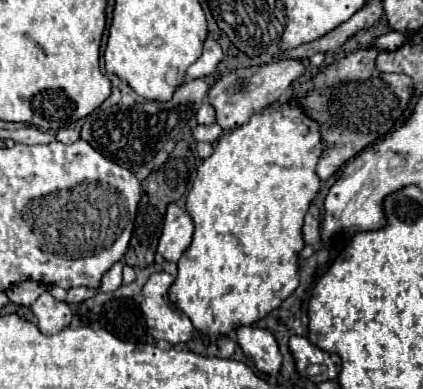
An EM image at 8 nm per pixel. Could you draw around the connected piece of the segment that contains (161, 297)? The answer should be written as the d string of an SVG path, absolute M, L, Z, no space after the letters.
M154 272L142 286L142 304L140 310L146 320L148 332L156 340L168 344L188 342L194 336L190 318L176 310L168 298L168 288L172 286L174 276L168 272Z

